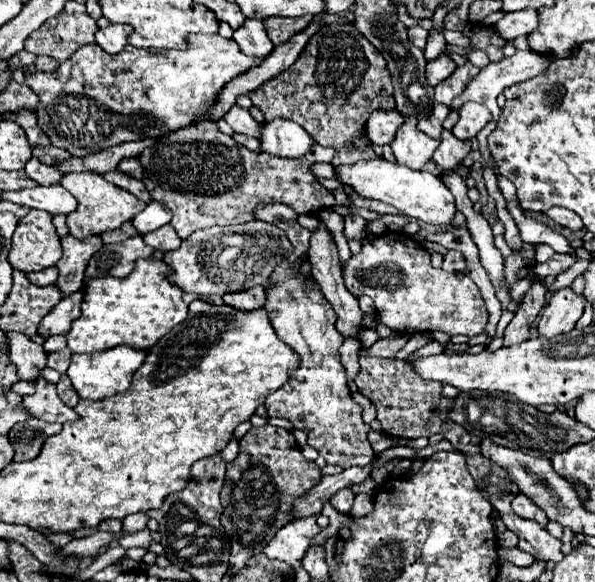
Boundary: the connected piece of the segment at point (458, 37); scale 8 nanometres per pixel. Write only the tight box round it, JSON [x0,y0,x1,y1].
[440,29,470,47]

